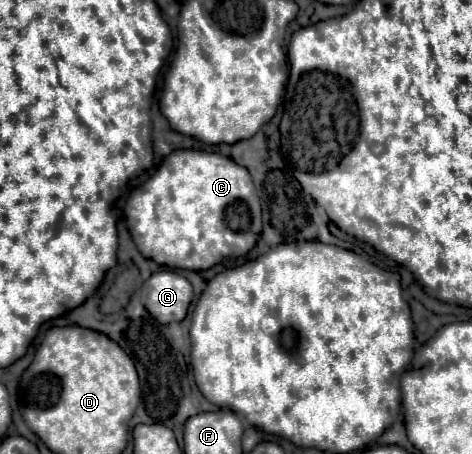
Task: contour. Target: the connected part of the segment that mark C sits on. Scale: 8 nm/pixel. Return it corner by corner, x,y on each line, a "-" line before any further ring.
178,149
164,157
158,171
142,187
131,190
124,207
124,217
138,251
170,269
210,269
226,257
248,253
262,233
260,199
256,197
248,169
226,155
196,149

